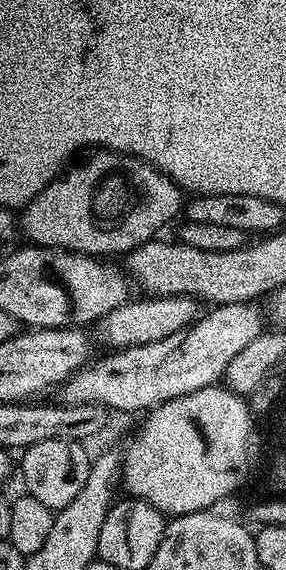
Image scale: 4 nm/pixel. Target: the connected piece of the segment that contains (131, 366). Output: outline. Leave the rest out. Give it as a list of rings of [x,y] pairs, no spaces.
[[[255,302],[221,303],[213,306],[209,315],[201,314],[195,323],[178,333],[170,333],[170,337],[162,337],[162,341],[113,350],[108,353],[112,355],[89,362],[63,383],[63,402],[97,403],[112,413],[147,413],[171,399],[215,387],[223,380],[226,365],[265,330],[265,312],[256,306]]]

